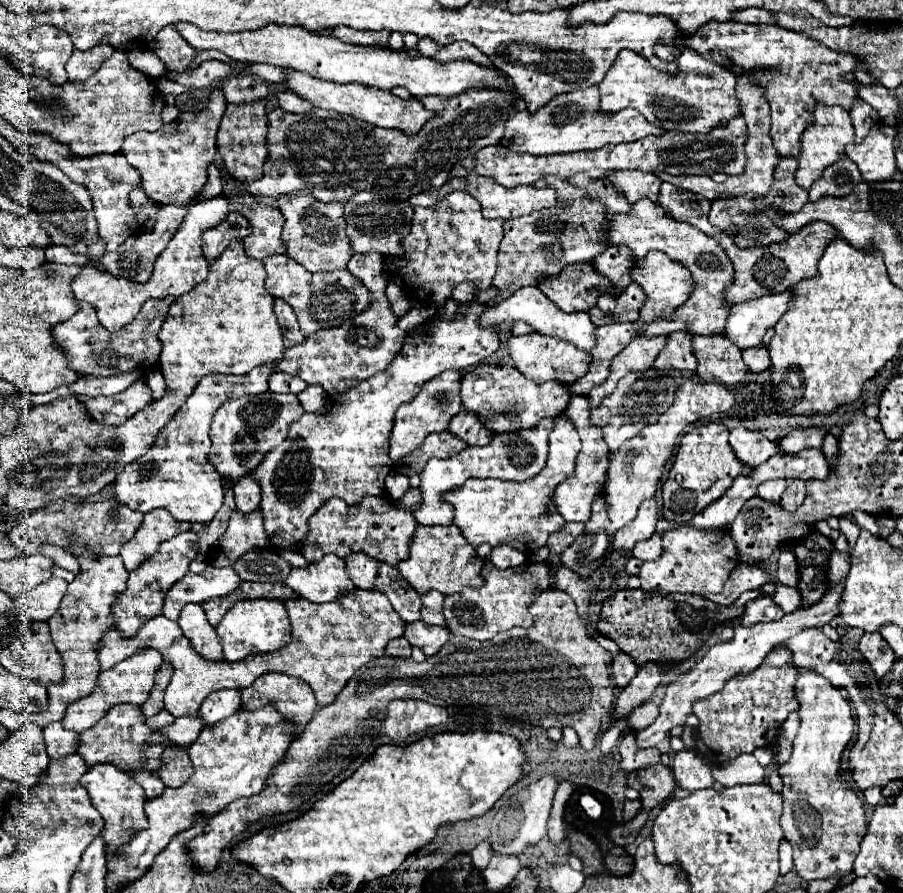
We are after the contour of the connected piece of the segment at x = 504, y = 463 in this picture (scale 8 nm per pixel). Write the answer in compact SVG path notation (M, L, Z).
M542 419L534 429L518 429L510 433L496 433L492 441L484 447L466 447L462 453L450 459L430 459L424 471L420 473L422 487L422 507L416 513L416 521L420 525L450 525L452 523L452 505L442 501L440 495L454 487L460 487L468 477L494 477L506 481L526 481L538 475L546 465L548 453L548 433L552 429L552 419Z

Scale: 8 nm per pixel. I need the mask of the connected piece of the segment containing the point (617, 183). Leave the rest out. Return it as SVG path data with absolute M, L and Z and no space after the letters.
M626 171L626 173L608 173L606 183L616 187L630 203L644 199L644 197L656 203L658 189L660 189L662 181L654 173Z

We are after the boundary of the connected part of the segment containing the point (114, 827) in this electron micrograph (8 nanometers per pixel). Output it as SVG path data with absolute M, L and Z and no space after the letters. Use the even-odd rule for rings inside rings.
M96 763L90 765L88 771L82 775L80 785L86 787L94 809L102 815L104 819L104 829L102 835L106 839L106 853L118 851L120 845L124 845L126 841L130 841L130 837L138 831L146 827L146 813L144 813L144 789L124 771L120 771L116 765L110 763Z

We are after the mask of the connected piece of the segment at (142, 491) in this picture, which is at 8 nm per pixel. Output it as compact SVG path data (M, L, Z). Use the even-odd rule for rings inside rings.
M258 365L246 375L208 375L204 377L178 413L158 433L156 443L138 461L124 465L124 471L116 477L116 499L148 513L156 507L164 507L178 521L210 521L222 507L224 491L222 477L206 459L210 451L210 425L216 409L228 401L244 395L258 395L268 391L268 379L278 371L278 365Z

